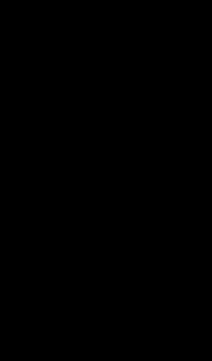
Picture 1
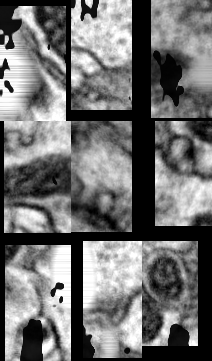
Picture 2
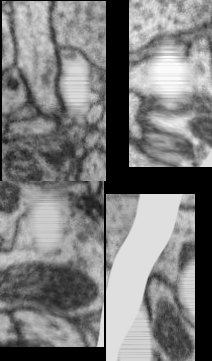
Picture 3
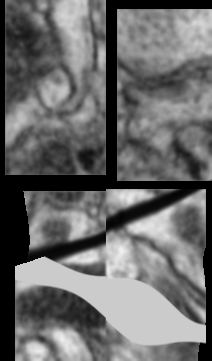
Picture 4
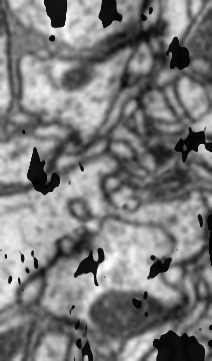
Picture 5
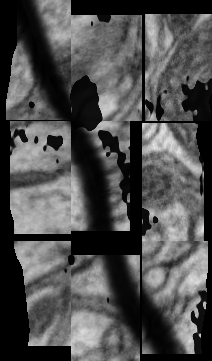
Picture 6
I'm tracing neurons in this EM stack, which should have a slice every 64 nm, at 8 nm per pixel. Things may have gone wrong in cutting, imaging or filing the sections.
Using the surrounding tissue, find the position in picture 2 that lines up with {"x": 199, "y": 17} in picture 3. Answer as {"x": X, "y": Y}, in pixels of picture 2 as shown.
{"x": 141, "y": 274}

